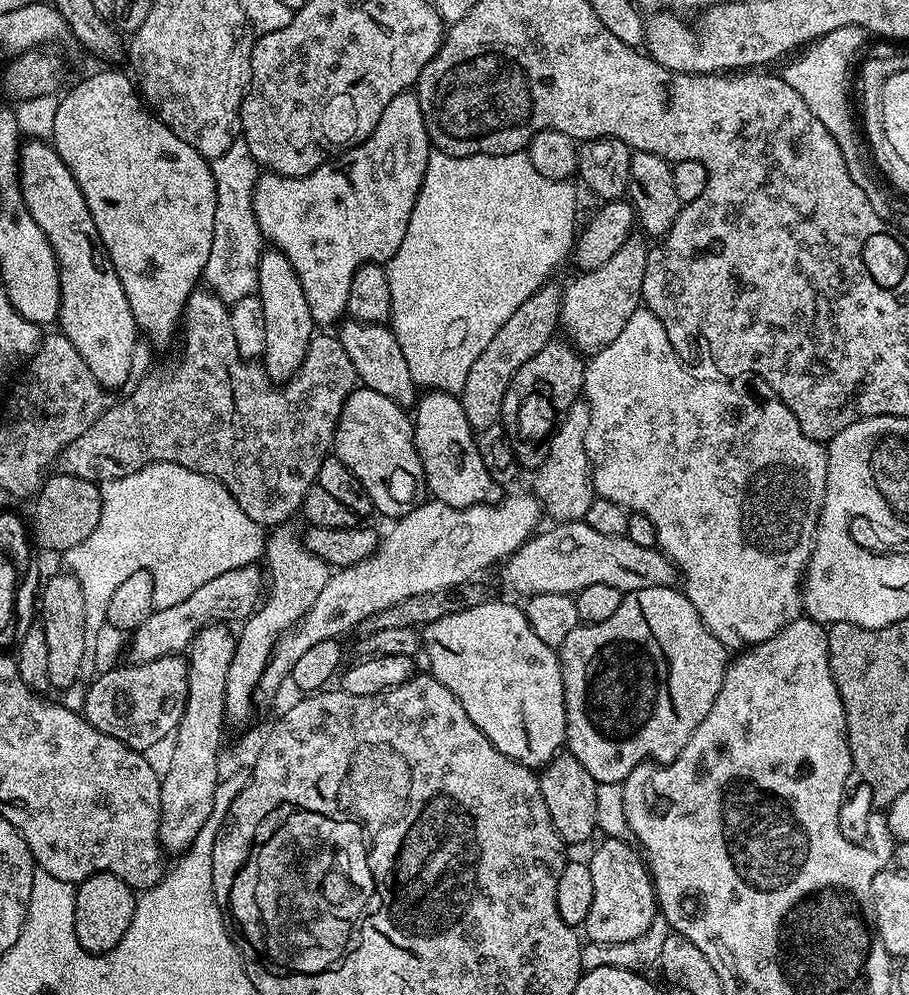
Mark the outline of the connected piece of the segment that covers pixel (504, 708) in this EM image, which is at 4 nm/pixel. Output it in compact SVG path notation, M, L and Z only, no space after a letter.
M489 598L483 604L470 606L460 613L450 613L444 618L425 624L422 628L422 652L425 657L428 655L428 664L432 667L429 668L430 675L438 682L442 682L442 686L446 686L446 690L450 690L450 694L454 694L454 698L458 698L462 702L462 710L466 710L470 722L474 722L474 726L478 726L478 730L482 730L482 734L486 734L486 738L490 738L492 745L502 754L506 754L506 758L527 768L542 770L565 747L568 738L568 719L566 718L560 658L554 649L546 646L546 642L540 641L538 634L534 634L534 630L530 630L530 622L519 603L517 605L507 604L504 600Z

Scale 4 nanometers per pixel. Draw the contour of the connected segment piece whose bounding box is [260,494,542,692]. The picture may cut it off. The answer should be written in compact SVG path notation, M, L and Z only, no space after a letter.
M508 494L498 504L470 504L466 508L446 506L435 498L425 499L423 504L410 510L410 514L399 517L393 523L396 525L388 533L386 531L383 533L380 545L377 546L374 554L370 554L370 558L366 558L354 566L346 566L333 571L330 582L326 582L322 594L318 594L314 606L310 606L310 610L306 610L304 617L293 628L280 635L280 640L272 651L272 657L264 667L260 688L263 691L274 691L283 680L285 683L291 677L294 662L298 662L298 658L305 650L310 650L310 646L315 646L317 642L343 637L343 632L348 632L351 628L359 629L360 623L364 619L378 611L386 610L387 607L394 606L403 599L411 598L414 594L444 590L446 587L458 586L459 583L475 581L483 568L488 568L491 564L496 563L499 565L523 546L541 527L540 516L542 517L540 501L532 494L528 494L528 496Z

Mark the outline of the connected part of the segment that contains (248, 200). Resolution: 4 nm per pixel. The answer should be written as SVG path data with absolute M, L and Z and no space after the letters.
M243 138L236 139L225 154L211 159L210 166L215 184L214 235L202 278L209 291L231 304L253 295L257 288L264 239L253 214L253 188L260 167Z

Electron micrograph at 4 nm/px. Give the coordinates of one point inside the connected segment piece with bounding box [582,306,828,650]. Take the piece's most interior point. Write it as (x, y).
(735, 492)

